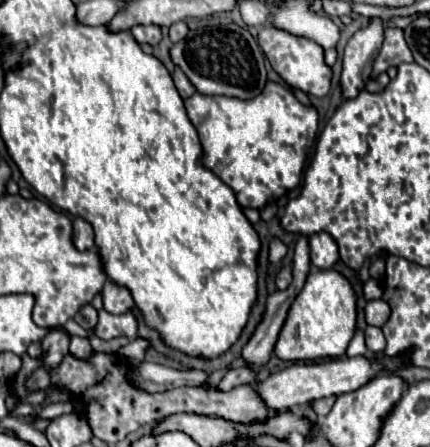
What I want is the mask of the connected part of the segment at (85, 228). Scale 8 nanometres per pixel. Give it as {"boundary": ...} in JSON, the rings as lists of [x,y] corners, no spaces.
{"boundary":[[[75,218],[73,220],[73,242],[79,250],[89,250],[95,248],[95,238],[93,238],[93,228],[87,220],[83,218]]]}

